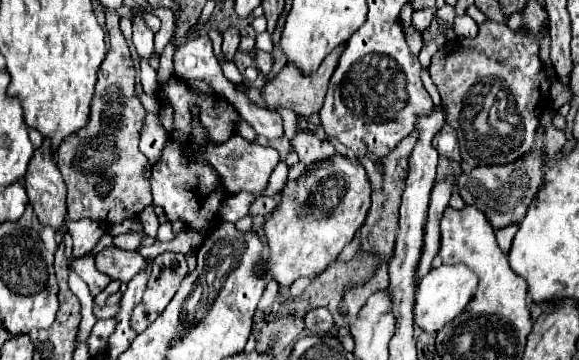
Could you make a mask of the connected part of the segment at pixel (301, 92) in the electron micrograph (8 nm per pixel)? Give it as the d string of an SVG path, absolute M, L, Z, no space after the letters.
M342 43L338 49L334 49L334 51L322 61L322 65L318 67L318 71L312 73L312 75L302 73L296 63L286 63L286 67L284 67L272 81L268 81L268 83L264 85L262 97L264 97L264 101L268 103L268 107L270 107L270 109L288 107L288 109L292 109L296 115L300 115L300 117L310 117L310 115L318 113L320 107L322 107L322 103L324 103L324 95L326 95L330 77L332 77L336 65L338 65L338 59L340 59L344 47L346 47L346 43Z

